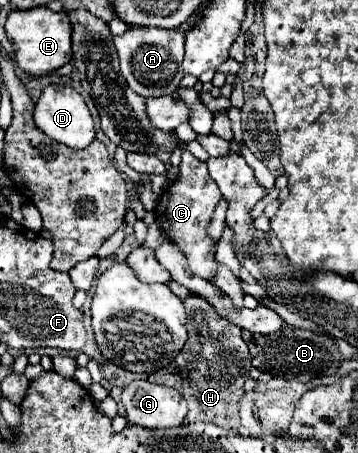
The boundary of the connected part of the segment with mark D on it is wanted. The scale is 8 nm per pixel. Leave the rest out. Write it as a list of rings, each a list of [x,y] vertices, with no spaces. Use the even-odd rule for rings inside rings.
[[[52,84],[52,86],[44,88],[44,92],[36,104],[34,122],[46,136],[50,136],[52,140],[66,144],[74,150],[86,148],[94,140],[94,134],[96,134],[94,120],[92,120],[92,114],[88,110],[84,98],[68,84]]]

